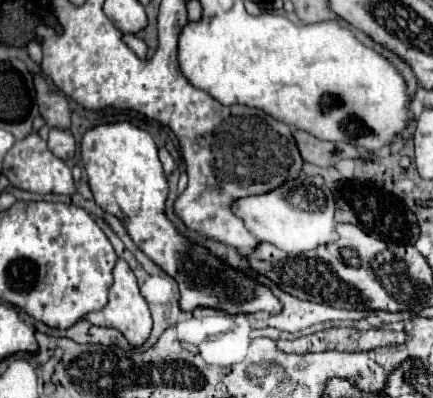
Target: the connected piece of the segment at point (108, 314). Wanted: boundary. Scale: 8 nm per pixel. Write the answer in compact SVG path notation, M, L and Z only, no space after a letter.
M119 260L117 262L117 266L113 270L113 276L115 276L115 282L113 282L113 286L109 290L109 304L103 310L99 310L99 312L91 312L87 316L87 320L91 324L95 324L95 326L119 330L129 340L129 344L135 346L135 348L137 346L143 346L145 340L151 334L151 328L153 328L149 306L145 302L145 298L141 296L139 286L137 286L137 278L135 278L135 274L131 272L131 268L129 268L129 264L125 260Z

